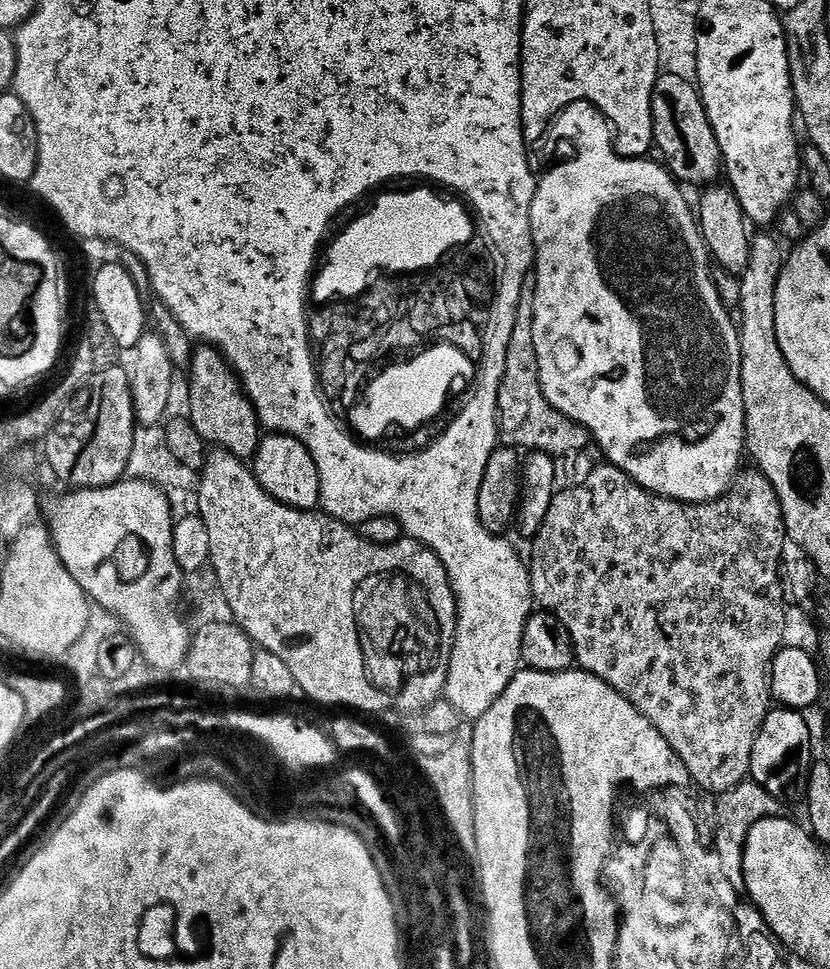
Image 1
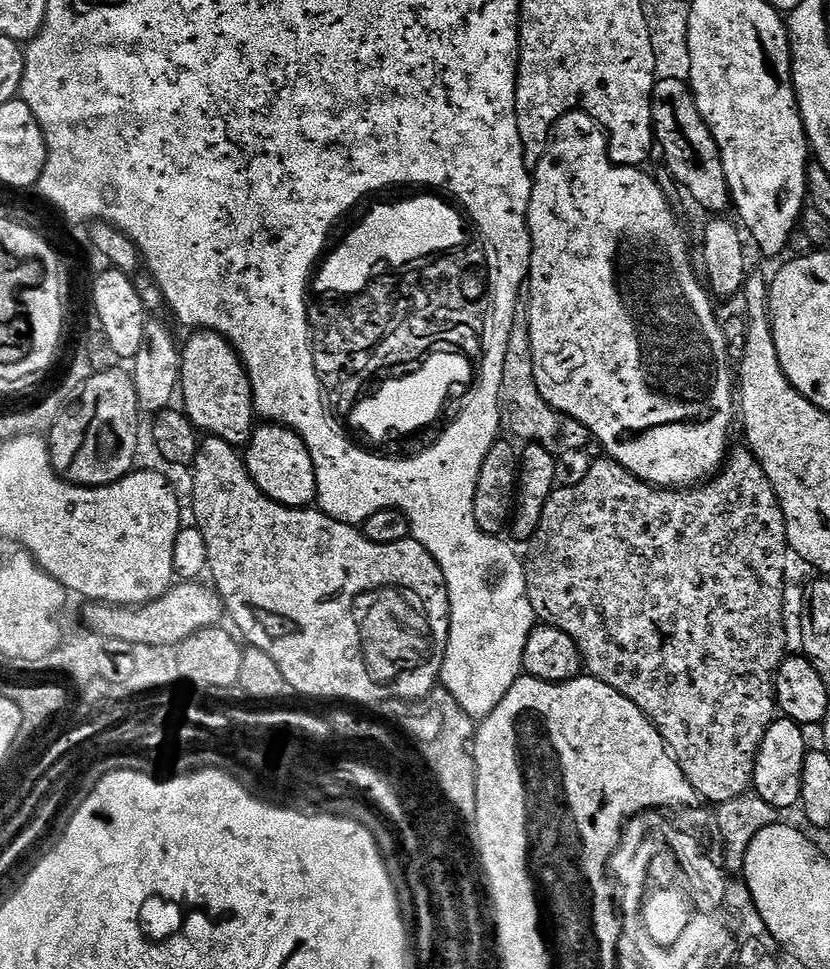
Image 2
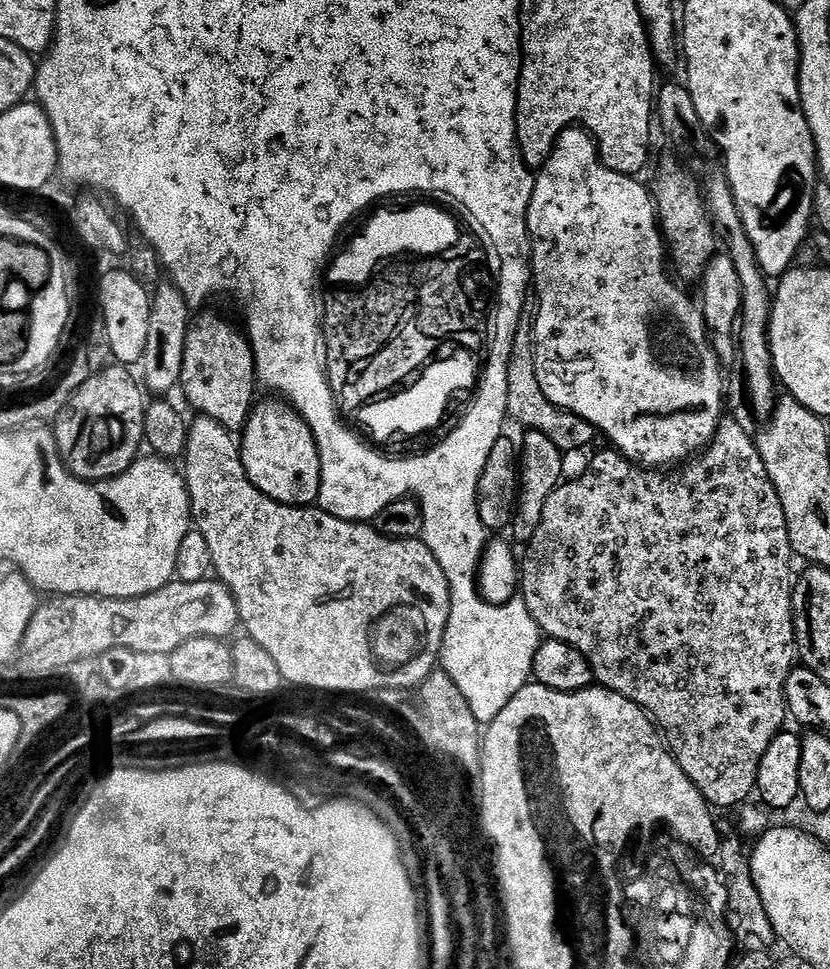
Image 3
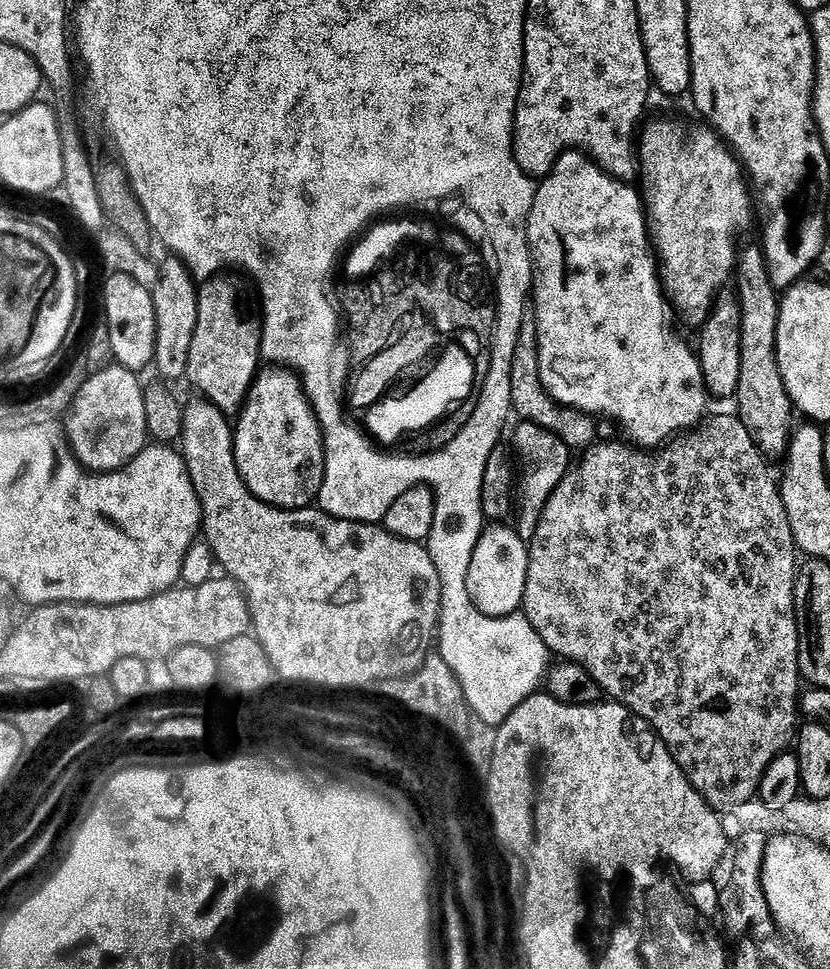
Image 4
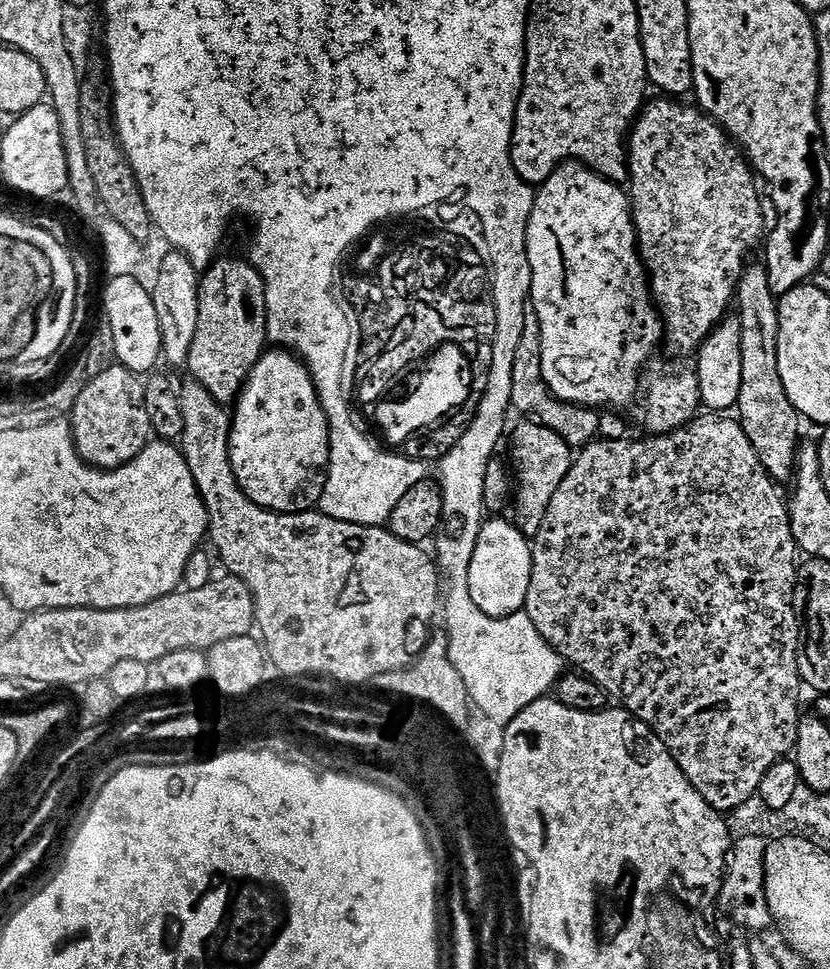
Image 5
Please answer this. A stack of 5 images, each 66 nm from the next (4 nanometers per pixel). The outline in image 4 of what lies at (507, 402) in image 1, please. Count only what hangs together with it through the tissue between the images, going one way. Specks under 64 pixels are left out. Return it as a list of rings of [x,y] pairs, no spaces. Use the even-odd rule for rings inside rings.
[[[525,318],[522,322],[522,330],[518,334],[518,350],[514,350],[510,390],[512,391],[512,411],[521,421],[536,423],[544,430],[548,430],[550,434],[557,435],[571,450],[577,450],[577,448],[587,450],[597,443],[597,417],[577,412],[574,408],[565,408],[542,386],[536,349],[536,322],[532,318]]]

